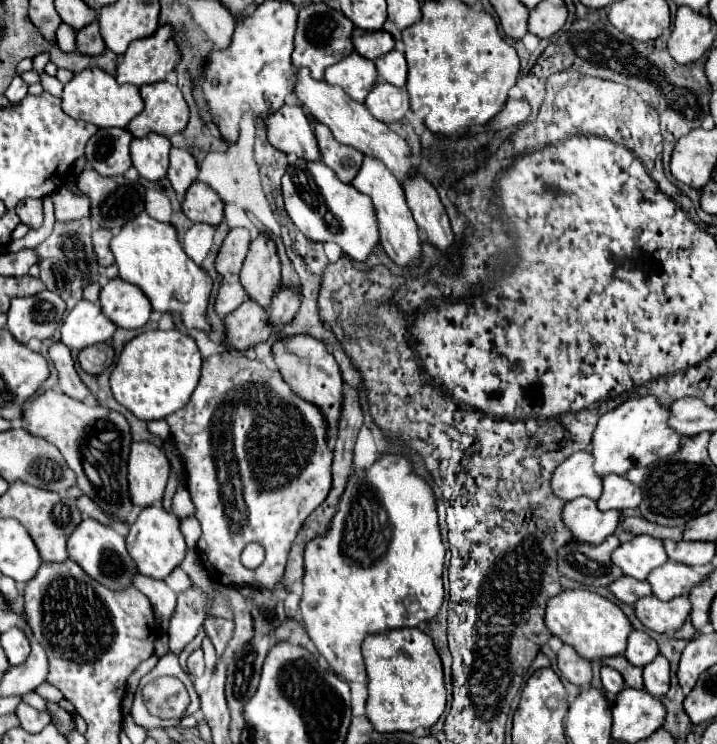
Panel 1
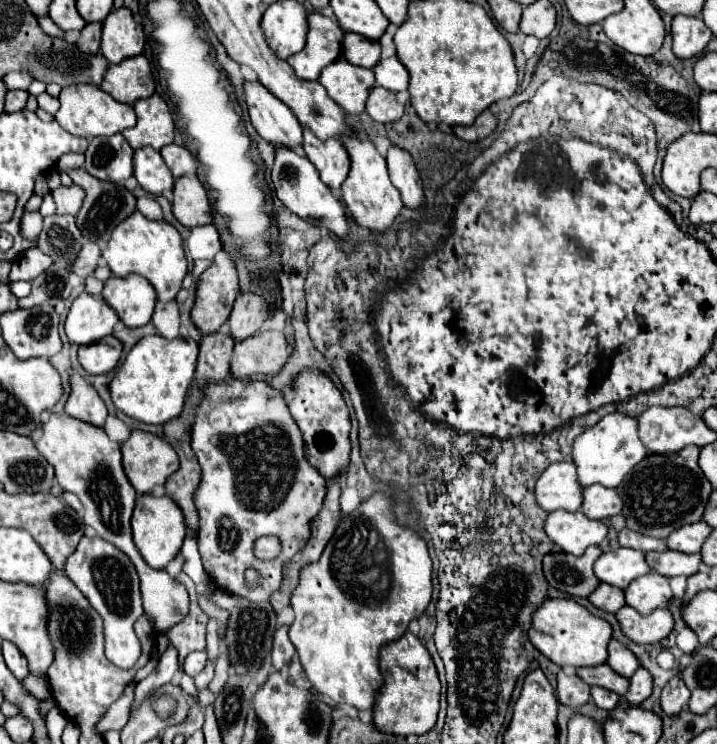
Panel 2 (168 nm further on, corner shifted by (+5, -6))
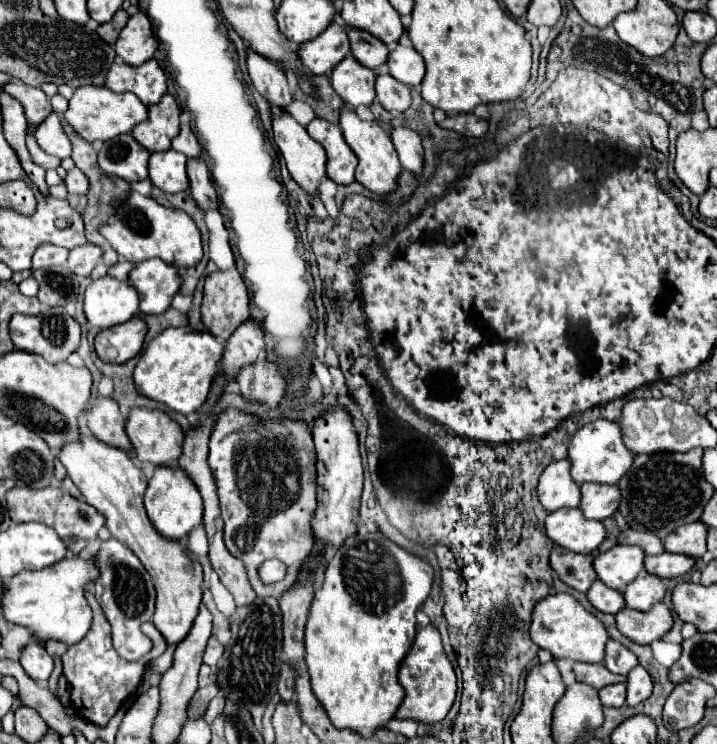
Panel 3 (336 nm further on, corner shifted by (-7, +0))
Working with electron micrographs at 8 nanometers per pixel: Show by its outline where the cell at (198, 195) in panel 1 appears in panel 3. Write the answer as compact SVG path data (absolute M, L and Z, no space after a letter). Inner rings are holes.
M190 158L188 160L188 178L190 178L190 192L192 198L198 202L202 210L218 208L218 196L210 178L210 172L206 168L206 162L202 158Z

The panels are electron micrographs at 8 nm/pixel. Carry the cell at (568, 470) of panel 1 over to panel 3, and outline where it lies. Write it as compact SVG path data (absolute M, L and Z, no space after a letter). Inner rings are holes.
M558 460L548 464L540 474L536 494L546 512L576 508L580 504L580 486L570 478L570 462Z

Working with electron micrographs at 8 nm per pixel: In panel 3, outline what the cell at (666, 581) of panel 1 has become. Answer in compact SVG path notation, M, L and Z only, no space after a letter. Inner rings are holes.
M640 572L640 576L632 584L628 584L628 588L622 594L624 594L624 602L628 608L646 612L652 608L652 604L656 604L664 598L666 586L662 584L662 580L658 576Z

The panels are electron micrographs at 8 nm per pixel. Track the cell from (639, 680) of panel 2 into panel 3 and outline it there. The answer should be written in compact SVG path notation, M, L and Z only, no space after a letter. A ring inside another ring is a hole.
M636 666L628 674L626 686L628 686L628 696L626 696L626 704L628 706L640 704L652 694L652 678L648 676L648 672L642 666Z

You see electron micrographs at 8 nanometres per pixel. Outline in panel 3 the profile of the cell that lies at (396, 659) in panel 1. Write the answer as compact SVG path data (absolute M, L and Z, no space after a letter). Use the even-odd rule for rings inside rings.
M434 624L428 626L418 626L418 634L414 640L414 646L410 648L408 656L400 664L398 672L398 682L406 692L404 702L400 704L396 718L412 718L424 724L434 724L446 718L450 712L454 700L456 700L456 674L454 668L444 654L442 648L442 636Z

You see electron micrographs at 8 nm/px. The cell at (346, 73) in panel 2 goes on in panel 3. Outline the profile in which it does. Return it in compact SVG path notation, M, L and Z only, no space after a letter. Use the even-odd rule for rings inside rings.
M348 54L330 74L334 92L352 108L360 104L370 106L374 100L374 70L362 66L352 54Z

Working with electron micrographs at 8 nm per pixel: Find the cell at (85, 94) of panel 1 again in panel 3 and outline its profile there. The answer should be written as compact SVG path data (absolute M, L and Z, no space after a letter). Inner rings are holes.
M82 86L74 92L74 96L70 98L70 108L66 110L66 120L68 124L74 128L76 134L80 134L86 142L106 142L114 136L126 134L130 132L136 124L144 122L148 116L146 106L132 94L116 94L112 90L108 90L106 86Z

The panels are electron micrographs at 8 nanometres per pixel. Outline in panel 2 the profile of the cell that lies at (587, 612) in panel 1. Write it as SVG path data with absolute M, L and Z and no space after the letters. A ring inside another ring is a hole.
M546 598L544 604L532 616L532 628L528 630L530 642L546 658L558 666L598 666L608 660L608 642L612 640L612 626L572 598Z

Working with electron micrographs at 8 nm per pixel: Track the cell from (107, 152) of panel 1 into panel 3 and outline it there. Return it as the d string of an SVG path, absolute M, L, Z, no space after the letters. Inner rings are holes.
M130 134L104 142L98 152L98 164L106 174L124 178L126 182L148 178L150 152L142 148Z

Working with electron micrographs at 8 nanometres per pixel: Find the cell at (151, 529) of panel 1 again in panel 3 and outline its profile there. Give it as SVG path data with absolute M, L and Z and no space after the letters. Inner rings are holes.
M160 466L154 470L154 476L148 480L144 506L146 506L148 518L152 520L154 528L170 540L186 538L202 522L200 492L196 492L196 484L192 484L192 480L188 480L188 474L180 472L178 468Z

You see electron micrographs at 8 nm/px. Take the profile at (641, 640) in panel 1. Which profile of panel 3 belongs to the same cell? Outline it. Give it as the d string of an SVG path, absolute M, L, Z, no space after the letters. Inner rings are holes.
M608 640L606 652L604 652L604 666L614 674L628 676L628 672L634 666L638 666L638 660L636 660L636 656L632 656L632 652L626 646L622 646L616 640Z

